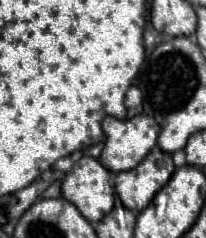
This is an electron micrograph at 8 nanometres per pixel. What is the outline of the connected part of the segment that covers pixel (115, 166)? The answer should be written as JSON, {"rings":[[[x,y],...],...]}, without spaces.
{"rings":[[[147,115],[133,119],[105,117],[101,127],[105,131],[105,144],[99,161],[113,173],[135,169],[155,147],[159,135],[157,121]]]}

